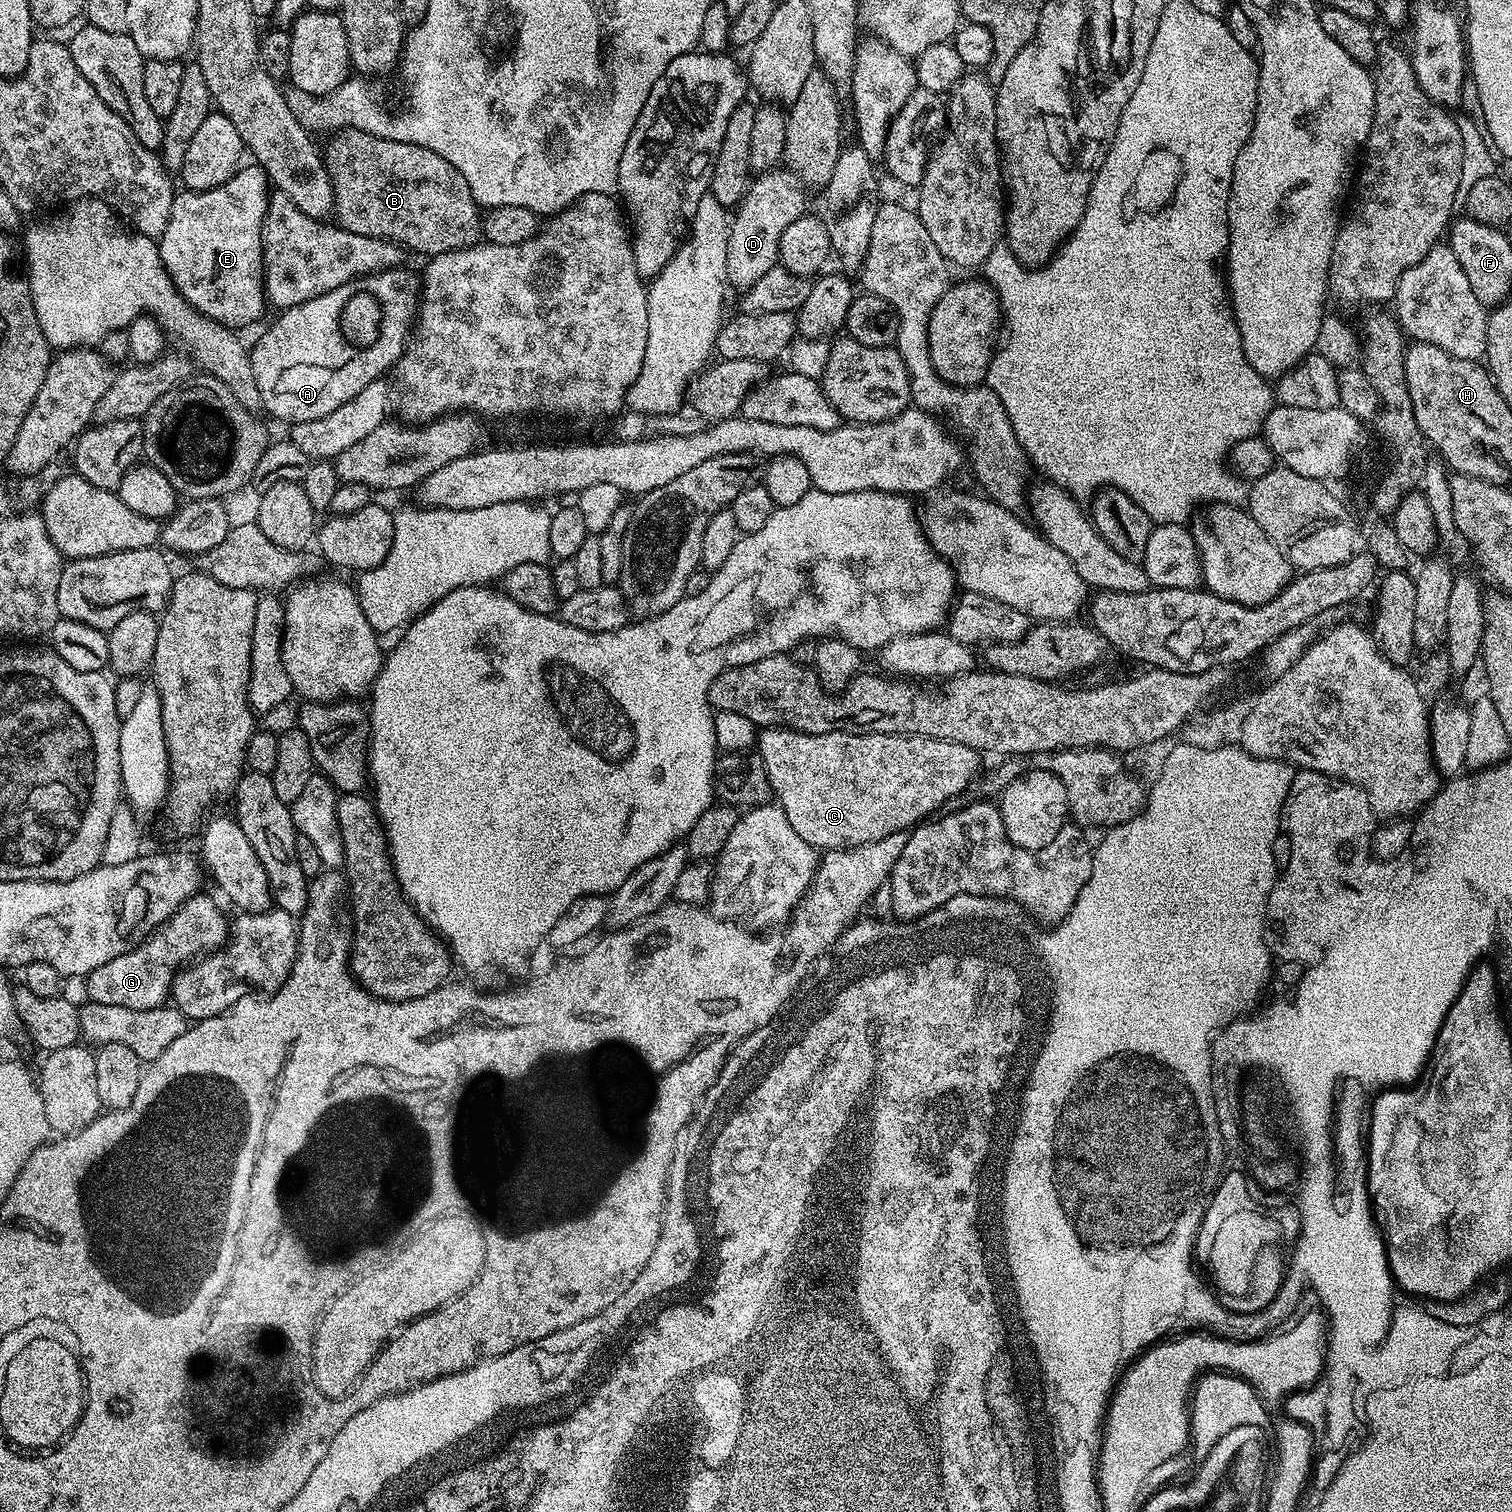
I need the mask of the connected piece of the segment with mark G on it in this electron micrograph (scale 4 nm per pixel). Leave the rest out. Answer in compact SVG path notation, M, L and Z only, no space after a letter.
M197 894L191 896L185 904L172 915L169 920L164 923L160 928L157 928L148 939L136 945L135 948L131 948L126 954L118 954L118 958L110 958L110 962L105 962L103 966L98 966L98 970L94 970L86 978L86 984L88 984L88 997L87 999L93 1004L102 1004L104 1006L126 1006L127 1008L163 1008L169 1003L170 993L172 990L172 978L174 973L185 967L189 962L195 961L197 958L203 957L205 954L211 954L218 948L223 948L228 942L230 935L230 920L229 917L224 917L224 912L211 900L210 897L204 896L205 894Z

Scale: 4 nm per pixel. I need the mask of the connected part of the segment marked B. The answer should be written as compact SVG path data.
M348 126L337 131L331 137L333 140L329 142L328 149L323 149L324 165L328 168L333 186L335 223L350 234L381 236L383 240L392 240L409 253L421 252L424 258L481 243L482 212L462 174L458 174L458 170L454 170L446 158L434 154L434 150L381 136Z

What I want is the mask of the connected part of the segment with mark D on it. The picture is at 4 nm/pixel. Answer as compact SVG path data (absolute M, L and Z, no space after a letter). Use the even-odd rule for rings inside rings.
M787 170L761 172L748 185L748 193L740 200L730 220L726 242L726 274L733 289L754 286L766 270L777 267L780 258L782 230L799 216L805 215L805 189Z

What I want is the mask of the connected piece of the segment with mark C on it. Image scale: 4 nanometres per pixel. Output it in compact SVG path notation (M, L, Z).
M771 726L765 727L759 731L757 735L757 745L756 752L759 752L758 756L760 763L763 765L764 769L767 772L767 777L770 778L770 784L772 788L773 795L777 800L778 807L784 811L786 818L790 822L790 826L794 826L794 831L797 832L811 848L817 850L835 850L838 848L857 848L863 844L869 844L870 842L878 842L882 838L886 838L890 834L895 832L908 832L909 830L917 827L921 822L927 821L929 817L933 814L939 813L947 800L952 800L955 796L960 796L968 787L972 784L972 779L976 776L976 771L980 768L980 760L982 760L981 753L975 752L970 746L962 746L958 742L950 742L949 740L935 740L929 736L891 736L890 734L882 734L881 732L827 732L826 734L806 734L805 732L796 732L793 728L773 728Z

